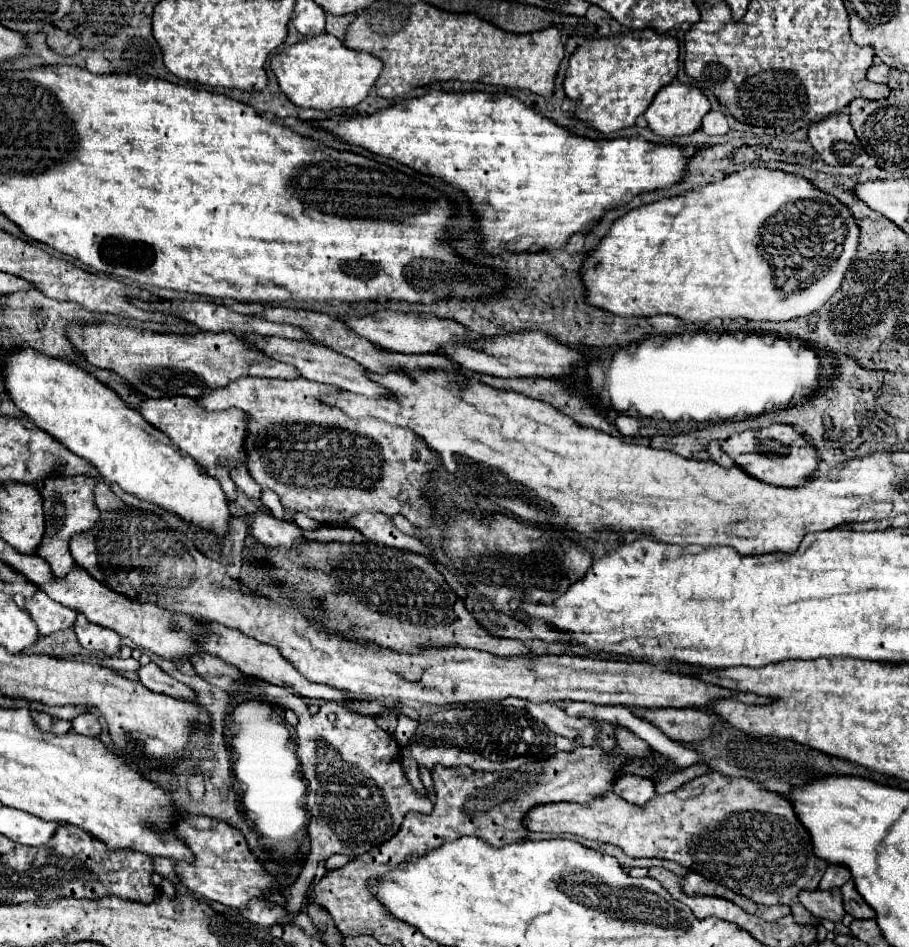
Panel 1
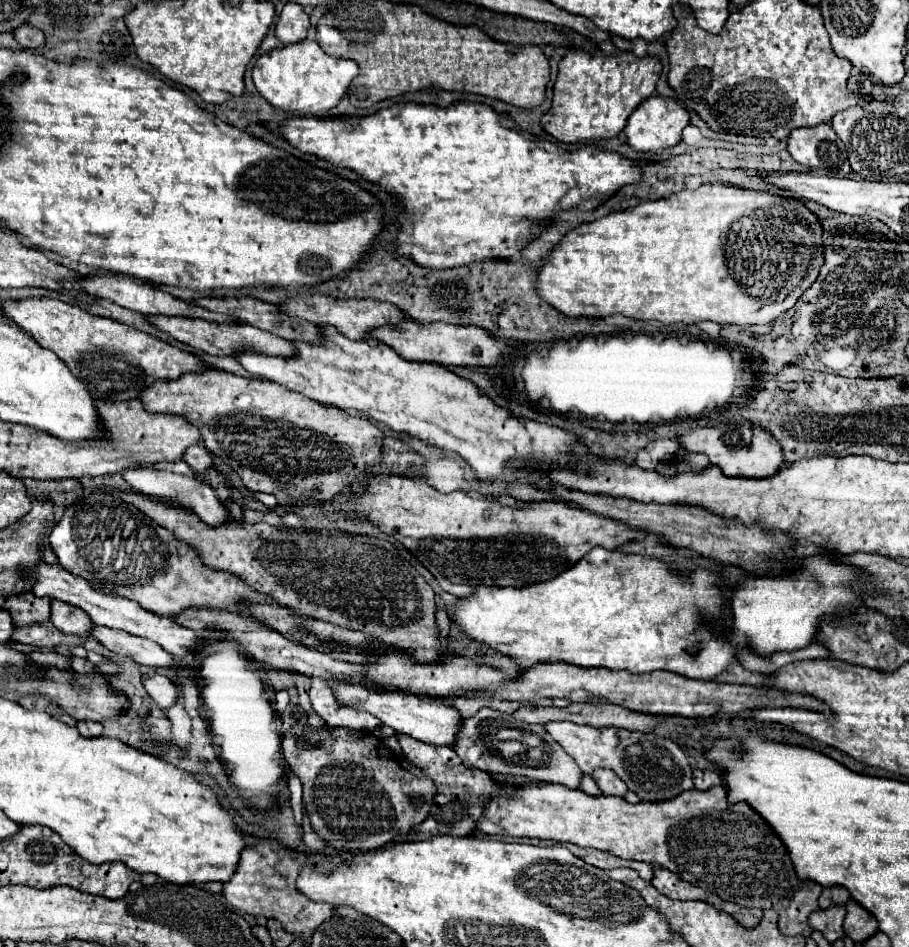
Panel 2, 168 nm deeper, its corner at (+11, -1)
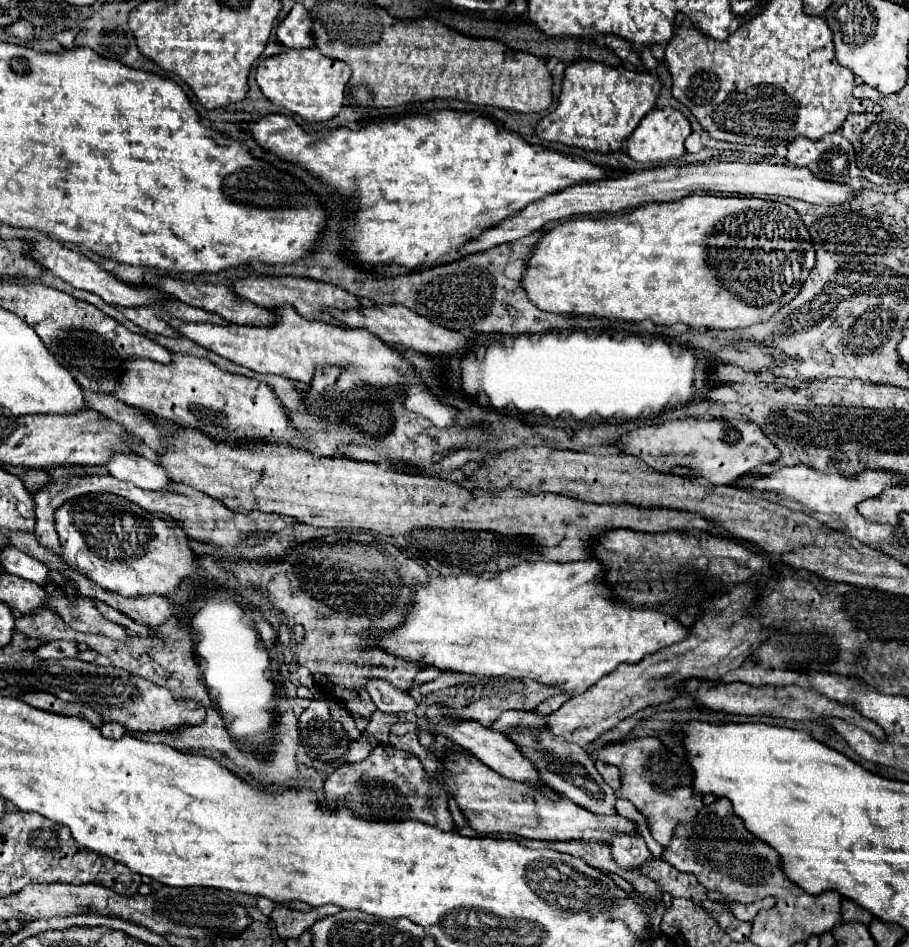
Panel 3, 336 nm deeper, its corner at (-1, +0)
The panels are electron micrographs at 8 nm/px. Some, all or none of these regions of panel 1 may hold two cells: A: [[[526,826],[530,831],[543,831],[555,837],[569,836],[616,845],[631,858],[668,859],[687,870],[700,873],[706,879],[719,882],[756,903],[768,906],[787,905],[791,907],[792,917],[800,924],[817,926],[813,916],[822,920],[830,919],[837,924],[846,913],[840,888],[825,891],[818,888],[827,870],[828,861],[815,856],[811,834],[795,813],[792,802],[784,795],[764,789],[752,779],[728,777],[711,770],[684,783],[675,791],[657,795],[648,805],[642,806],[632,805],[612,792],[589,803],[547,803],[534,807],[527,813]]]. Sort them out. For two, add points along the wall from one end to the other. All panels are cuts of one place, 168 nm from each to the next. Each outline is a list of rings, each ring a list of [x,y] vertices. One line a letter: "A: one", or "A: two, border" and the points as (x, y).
A: two, border (817, 888), (803, 889), (797, 895), (797, 899), (812, 916)

